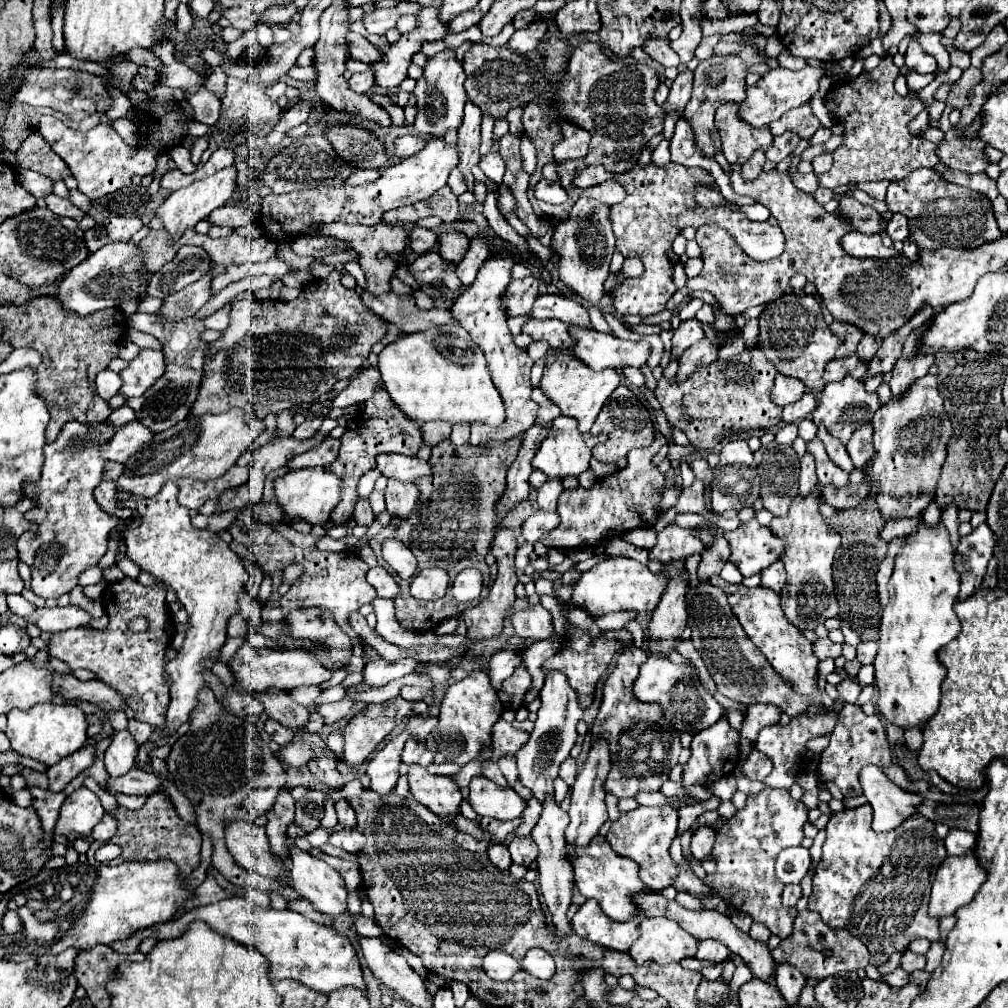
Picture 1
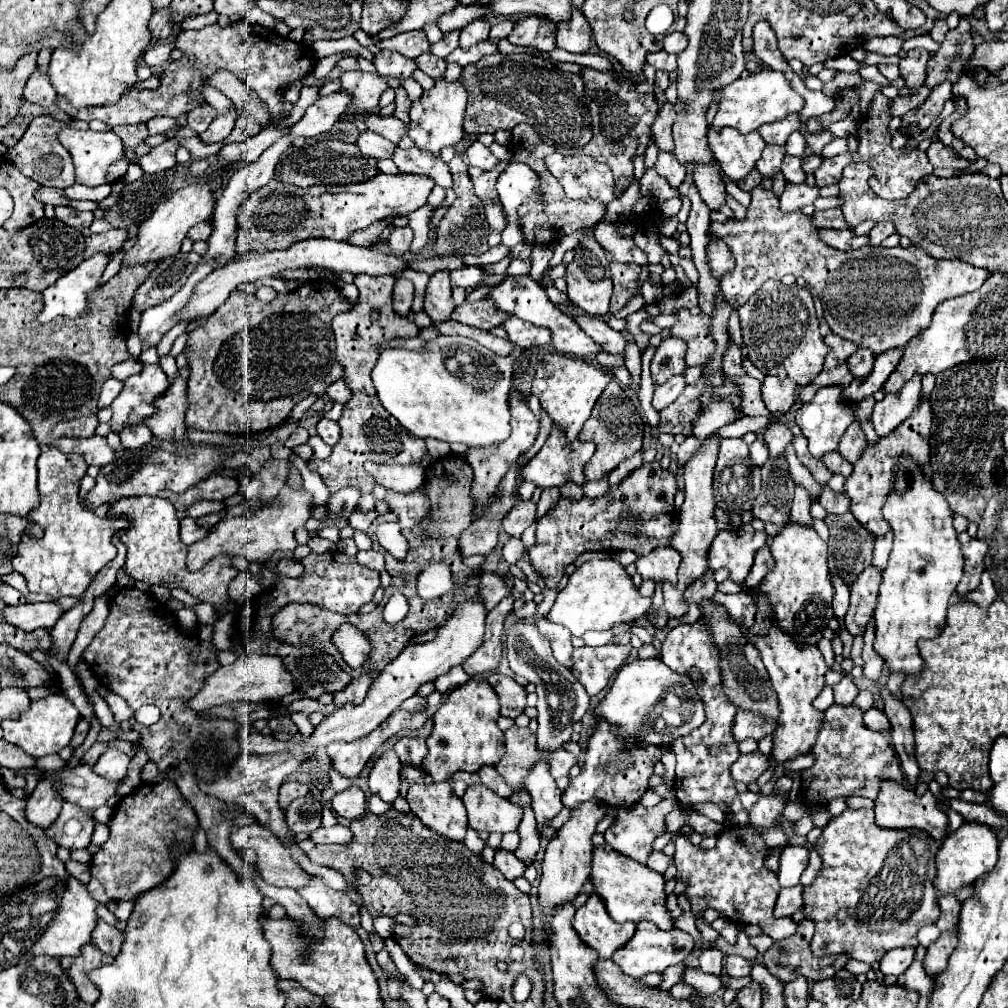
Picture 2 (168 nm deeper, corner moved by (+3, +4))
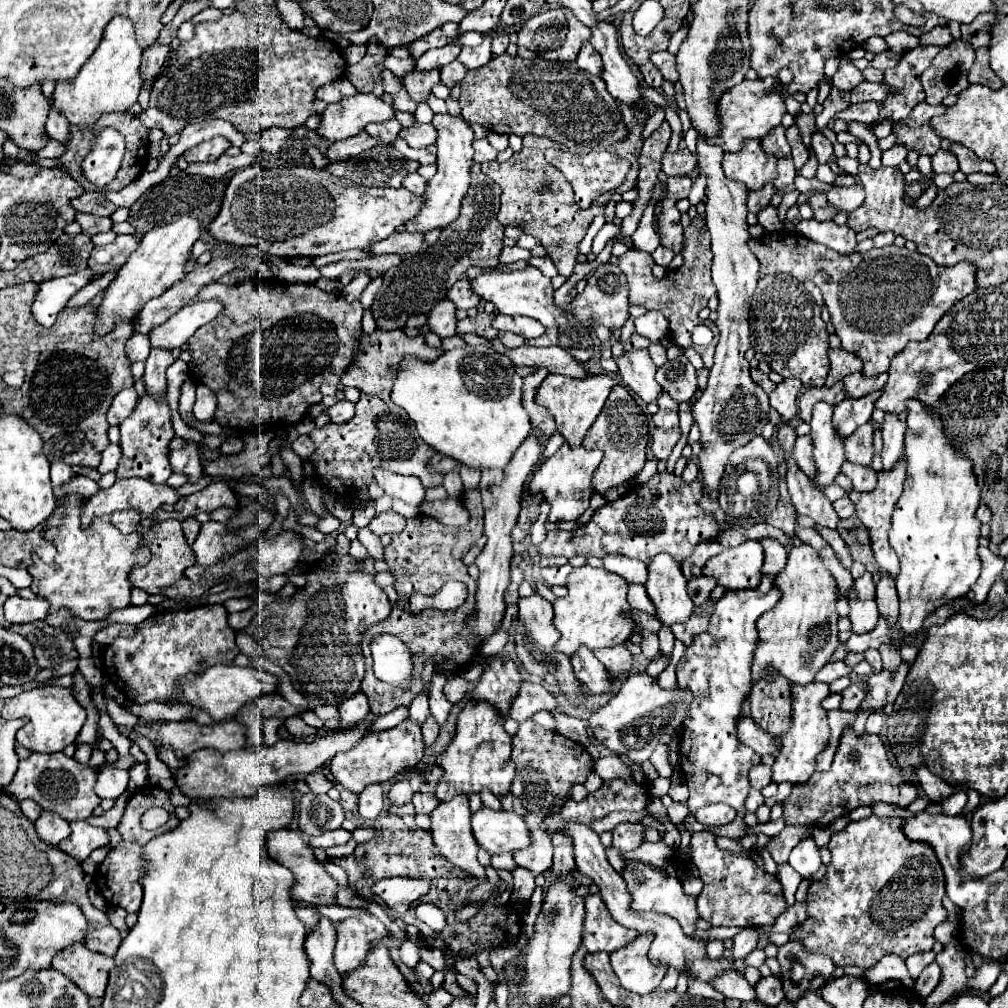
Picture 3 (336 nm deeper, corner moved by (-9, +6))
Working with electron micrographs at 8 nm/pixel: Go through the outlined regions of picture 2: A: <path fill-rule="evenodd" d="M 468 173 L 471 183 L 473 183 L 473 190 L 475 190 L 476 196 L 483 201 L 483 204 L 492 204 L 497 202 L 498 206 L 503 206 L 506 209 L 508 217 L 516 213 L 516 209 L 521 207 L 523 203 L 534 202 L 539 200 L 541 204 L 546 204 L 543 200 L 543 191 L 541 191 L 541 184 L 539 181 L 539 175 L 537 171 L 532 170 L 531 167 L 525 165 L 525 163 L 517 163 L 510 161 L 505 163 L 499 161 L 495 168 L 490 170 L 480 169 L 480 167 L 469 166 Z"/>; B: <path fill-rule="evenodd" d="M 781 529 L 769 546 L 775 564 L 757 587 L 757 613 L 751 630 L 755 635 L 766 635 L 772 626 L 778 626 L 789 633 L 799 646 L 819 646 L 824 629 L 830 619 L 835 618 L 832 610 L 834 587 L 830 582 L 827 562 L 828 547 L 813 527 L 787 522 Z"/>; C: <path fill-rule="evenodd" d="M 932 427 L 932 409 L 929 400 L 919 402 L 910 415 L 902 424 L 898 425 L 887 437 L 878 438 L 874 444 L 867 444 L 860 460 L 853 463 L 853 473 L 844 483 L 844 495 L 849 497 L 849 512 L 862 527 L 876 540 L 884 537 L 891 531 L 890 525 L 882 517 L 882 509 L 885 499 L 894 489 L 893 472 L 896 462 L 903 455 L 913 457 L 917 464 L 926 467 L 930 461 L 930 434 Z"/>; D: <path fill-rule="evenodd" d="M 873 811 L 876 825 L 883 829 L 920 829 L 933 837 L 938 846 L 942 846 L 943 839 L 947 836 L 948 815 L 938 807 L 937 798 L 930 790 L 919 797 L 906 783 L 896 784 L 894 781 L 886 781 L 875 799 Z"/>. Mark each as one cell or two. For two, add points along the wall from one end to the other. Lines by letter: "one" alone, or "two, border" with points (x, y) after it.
A: two, border (506, 163), (496, 179), (496, 192), (501, 205)
B: one
C: one
D: one

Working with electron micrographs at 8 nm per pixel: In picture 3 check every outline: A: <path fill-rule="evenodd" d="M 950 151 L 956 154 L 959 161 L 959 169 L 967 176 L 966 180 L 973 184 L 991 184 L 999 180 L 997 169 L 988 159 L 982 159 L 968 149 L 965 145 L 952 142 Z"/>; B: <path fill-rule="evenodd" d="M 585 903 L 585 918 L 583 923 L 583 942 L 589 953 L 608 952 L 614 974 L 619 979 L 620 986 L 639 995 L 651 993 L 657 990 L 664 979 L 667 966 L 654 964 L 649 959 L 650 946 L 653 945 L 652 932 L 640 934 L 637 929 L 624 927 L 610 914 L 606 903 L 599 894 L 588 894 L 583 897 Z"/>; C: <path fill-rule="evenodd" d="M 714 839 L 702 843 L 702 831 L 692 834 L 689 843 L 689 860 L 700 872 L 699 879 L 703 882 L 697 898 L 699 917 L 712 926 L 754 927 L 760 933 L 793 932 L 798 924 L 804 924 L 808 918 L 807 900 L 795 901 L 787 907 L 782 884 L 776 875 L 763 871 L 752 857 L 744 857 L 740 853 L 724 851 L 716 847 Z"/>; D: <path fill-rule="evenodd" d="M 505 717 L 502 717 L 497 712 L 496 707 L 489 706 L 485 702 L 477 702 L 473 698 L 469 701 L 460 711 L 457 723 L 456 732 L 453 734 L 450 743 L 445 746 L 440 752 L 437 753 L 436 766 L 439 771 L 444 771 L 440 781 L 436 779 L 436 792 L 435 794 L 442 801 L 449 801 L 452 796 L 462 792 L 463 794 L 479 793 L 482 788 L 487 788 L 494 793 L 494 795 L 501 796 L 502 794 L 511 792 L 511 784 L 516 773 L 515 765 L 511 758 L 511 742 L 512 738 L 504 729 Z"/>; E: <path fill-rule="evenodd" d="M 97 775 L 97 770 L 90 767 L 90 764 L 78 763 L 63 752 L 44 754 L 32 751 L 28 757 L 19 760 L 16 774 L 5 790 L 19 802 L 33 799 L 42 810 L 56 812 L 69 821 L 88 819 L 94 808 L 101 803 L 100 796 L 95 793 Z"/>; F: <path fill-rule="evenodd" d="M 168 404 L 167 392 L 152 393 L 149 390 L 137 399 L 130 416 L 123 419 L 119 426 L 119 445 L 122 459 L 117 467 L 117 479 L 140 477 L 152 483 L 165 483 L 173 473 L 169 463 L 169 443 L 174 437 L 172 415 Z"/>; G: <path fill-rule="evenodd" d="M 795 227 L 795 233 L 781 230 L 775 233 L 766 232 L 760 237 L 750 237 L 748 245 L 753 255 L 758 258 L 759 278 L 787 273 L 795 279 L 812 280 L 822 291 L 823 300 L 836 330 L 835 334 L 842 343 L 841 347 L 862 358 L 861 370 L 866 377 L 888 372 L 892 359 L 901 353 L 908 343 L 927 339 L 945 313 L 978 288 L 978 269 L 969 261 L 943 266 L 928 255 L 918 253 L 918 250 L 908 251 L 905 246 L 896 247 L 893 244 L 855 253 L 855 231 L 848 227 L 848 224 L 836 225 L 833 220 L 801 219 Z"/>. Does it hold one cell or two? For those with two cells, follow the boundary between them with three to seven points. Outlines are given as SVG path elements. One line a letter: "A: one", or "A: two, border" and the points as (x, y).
A: two, border (996, 172), (975, 171), (967, 176)
B: two, border (641, 934), (627, 945), (609, 953)
C: two, border (787, 908), (770, 925), (761, 926), (758, 929)
D: one
E: one
F: one
G: two, border (797, 232), (799, 231), (813, 241), (828, 246), (839, 254), (854, 252)

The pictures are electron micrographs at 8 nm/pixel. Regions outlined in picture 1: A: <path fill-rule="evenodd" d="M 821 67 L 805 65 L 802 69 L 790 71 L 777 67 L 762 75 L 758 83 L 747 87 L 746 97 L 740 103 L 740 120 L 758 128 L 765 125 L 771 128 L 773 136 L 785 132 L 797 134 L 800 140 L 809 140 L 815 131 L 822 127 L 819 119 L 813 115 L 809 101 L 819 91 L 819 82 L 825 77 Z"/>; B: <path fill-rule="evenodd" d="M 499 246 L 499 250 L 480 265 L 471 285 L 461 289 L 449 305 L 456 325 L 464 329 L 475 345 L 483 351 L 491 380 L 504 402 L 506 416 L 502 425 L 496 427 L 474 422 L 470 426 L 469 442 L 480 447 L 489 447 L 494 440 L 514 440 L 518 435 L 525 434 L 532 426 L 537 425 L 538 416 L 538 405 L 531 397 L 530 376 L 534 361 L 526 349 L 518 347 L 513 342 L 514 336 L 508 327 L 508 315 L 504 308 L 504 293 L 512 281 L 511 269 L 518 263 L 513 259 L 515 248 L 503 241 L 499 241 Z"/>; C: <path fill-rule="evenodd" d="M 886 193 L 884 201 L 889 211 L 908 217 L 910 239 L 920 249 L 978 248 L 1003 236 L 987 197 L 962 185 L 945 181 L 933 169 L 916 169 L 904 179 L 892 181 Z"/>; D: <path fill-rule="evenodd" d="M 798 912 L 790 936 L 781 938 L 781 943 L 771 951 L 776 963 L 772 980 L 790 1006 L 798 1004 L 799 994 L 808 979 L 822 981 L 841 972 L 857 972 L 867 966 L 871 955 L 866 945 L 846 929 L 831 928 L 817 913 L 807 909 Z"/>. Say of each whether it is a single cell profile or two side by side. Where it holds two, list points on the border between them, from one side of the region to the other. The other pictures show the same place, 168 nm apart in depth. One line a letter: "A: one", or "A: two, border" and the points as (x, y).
A: two, border (808, 102), (794, 106), (768, 126)
B: one
C: one
D: two, border (776, 964), (786, 961), (792, 964), (807, 979)

